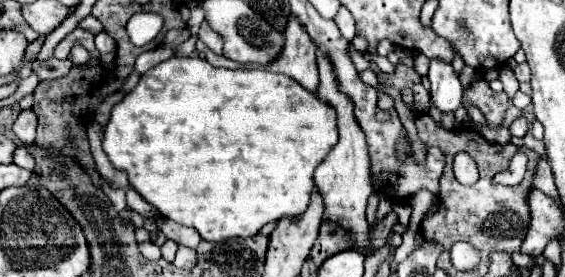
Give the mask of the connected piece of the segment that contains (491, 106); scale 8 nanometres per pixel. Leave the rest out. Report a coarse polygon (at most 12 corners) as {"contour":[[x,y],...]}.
{"contour":[[486,81],[472,83],[464,99],[482,111],[488,127],[502,127],[508,97]]}

